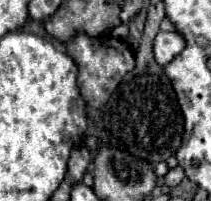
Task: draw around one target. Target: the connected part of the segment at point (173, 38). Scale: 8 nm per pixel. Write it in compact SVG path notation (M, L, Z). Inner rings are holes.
M159 33L155 37L153 43L153 51L155 51L155 61L159 65L167 65L171 59L175 59L183 49L187 47L187 41L183 35L179 33Z

